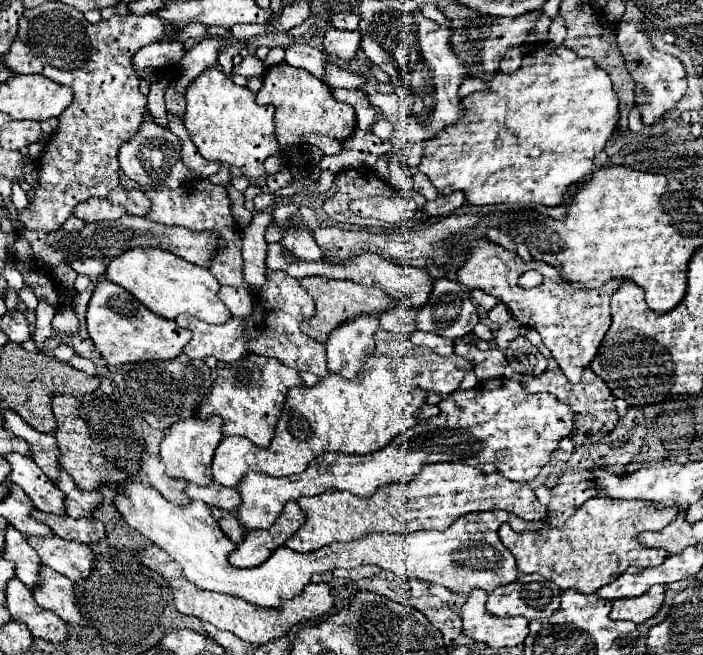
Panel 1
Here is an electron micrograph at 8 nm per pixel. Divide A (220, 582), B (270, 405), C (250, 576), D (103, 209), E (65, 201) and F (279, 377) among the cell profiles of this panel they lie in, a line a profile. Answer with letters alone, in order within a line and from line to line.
A C
B F
D
E

